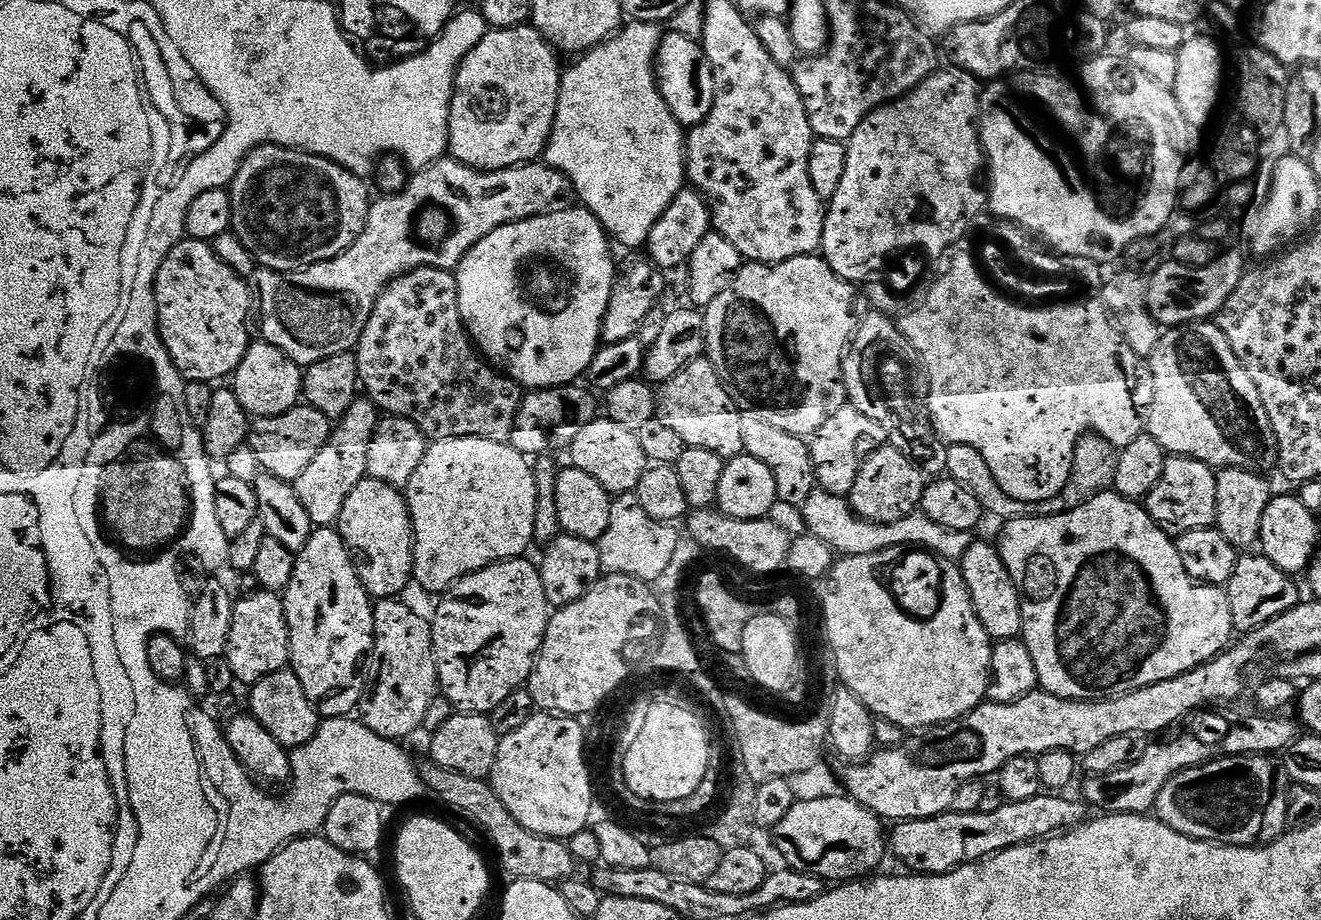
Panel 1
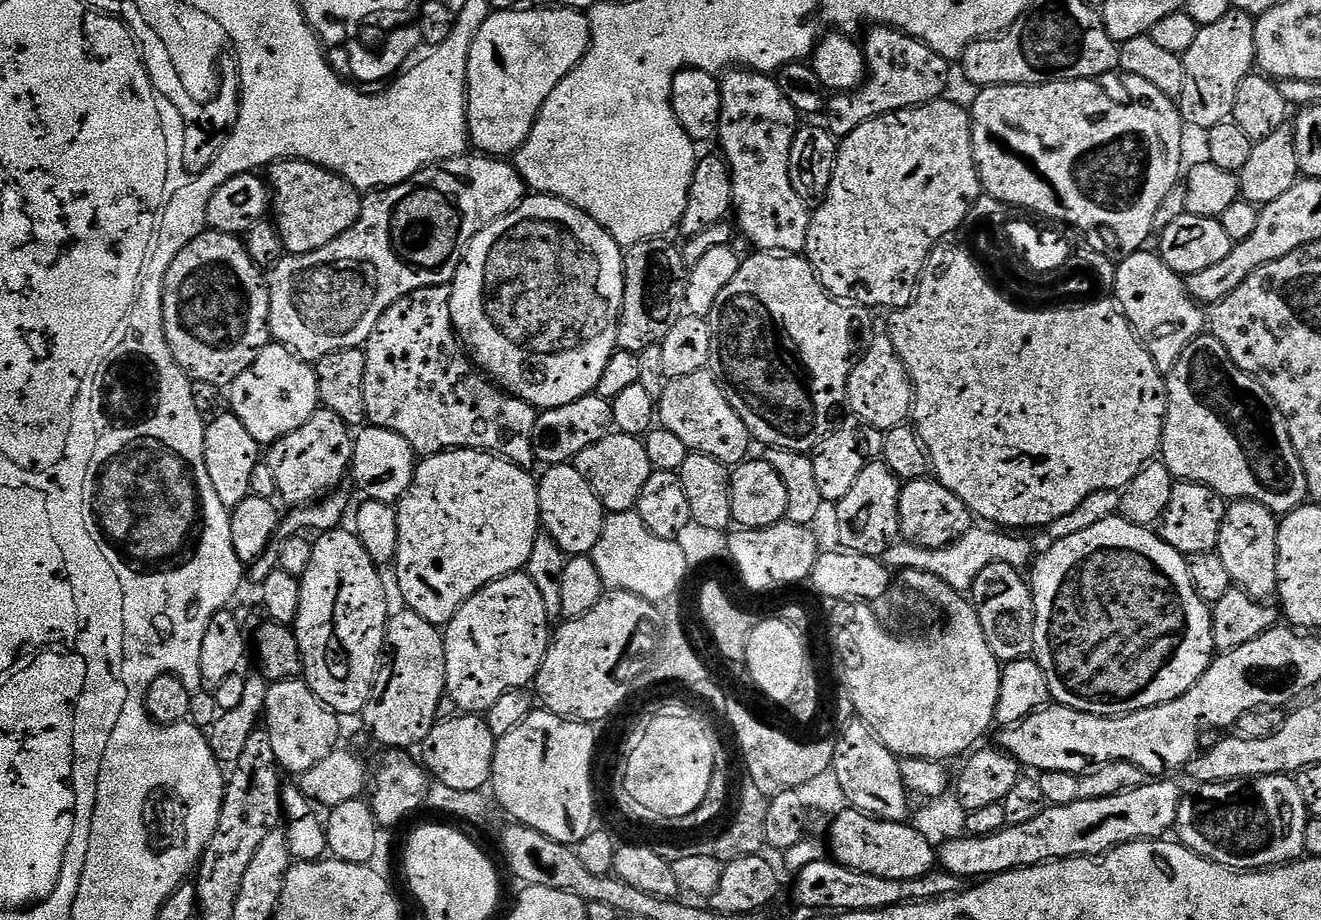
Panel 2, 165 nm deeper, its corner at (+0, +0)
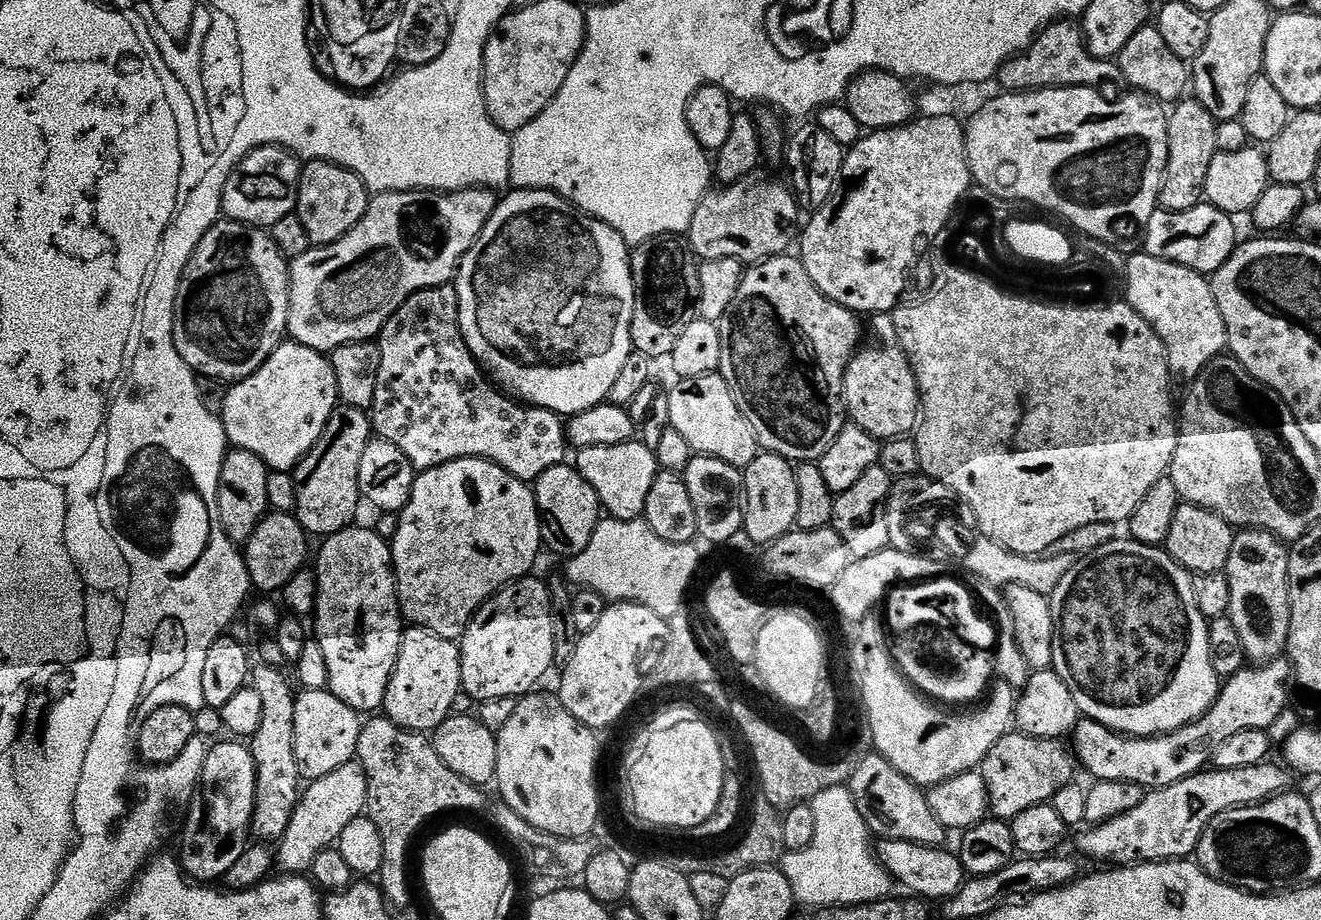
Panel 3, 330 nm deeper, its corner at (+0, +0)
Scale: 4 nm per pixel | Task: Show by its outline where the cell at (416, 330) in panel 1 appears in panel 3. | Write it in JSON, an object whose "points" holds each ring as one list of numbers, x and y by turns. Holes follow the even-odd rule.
{"points":[[451,283,415,292,386,322,378,343,382,366,378,366,378,390,374,390,370,409,372,431,402,450,414,469,474,458,489,460,519,480,535,482,546,470,565,463,564,455,570,452,565,421,545,408,525,406,494,386,464,340,458,294]]}

